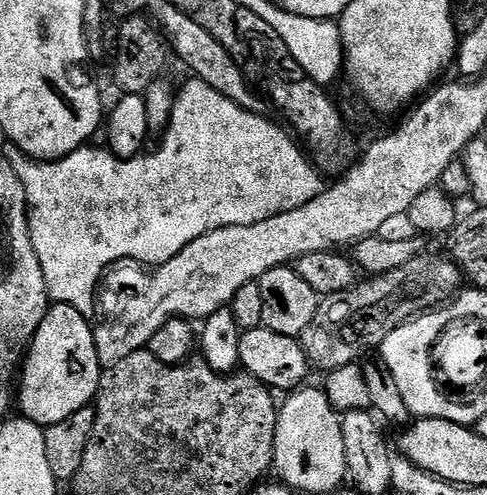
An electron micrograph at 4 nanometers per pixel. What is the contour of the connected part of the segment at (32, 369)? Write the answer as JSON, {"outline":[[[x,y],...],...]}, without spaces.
{"outline":[[[54,303],[48,309],[44,321],[40,321],[40,329],[36,329],[30,348],[26,350],[26,357],[22,360],[20,378],[16,383],[16,407],[17,410],[18,407],[22,410],[19,411],[21,418],[32,421],[43,429],[60,425],[64,417],[72,417],[72,413],[80,413],[80,409],[93,404],[102,372],[103,368],[98,366],[98,358],[94,352],[91,320],[76,313],[72,305]]]}

